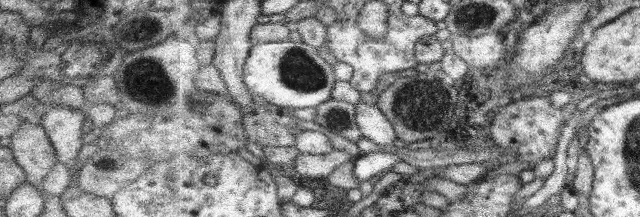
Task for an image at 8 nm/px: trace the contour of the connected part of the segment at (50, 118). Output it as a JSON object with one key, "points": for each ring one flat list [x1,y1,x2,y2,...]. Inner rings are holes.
{"points":[[52,105,42,117,41,126,46,130,55,149,57,161,75,169,78,153,82,149,82,123,87,115,84,110]]}

